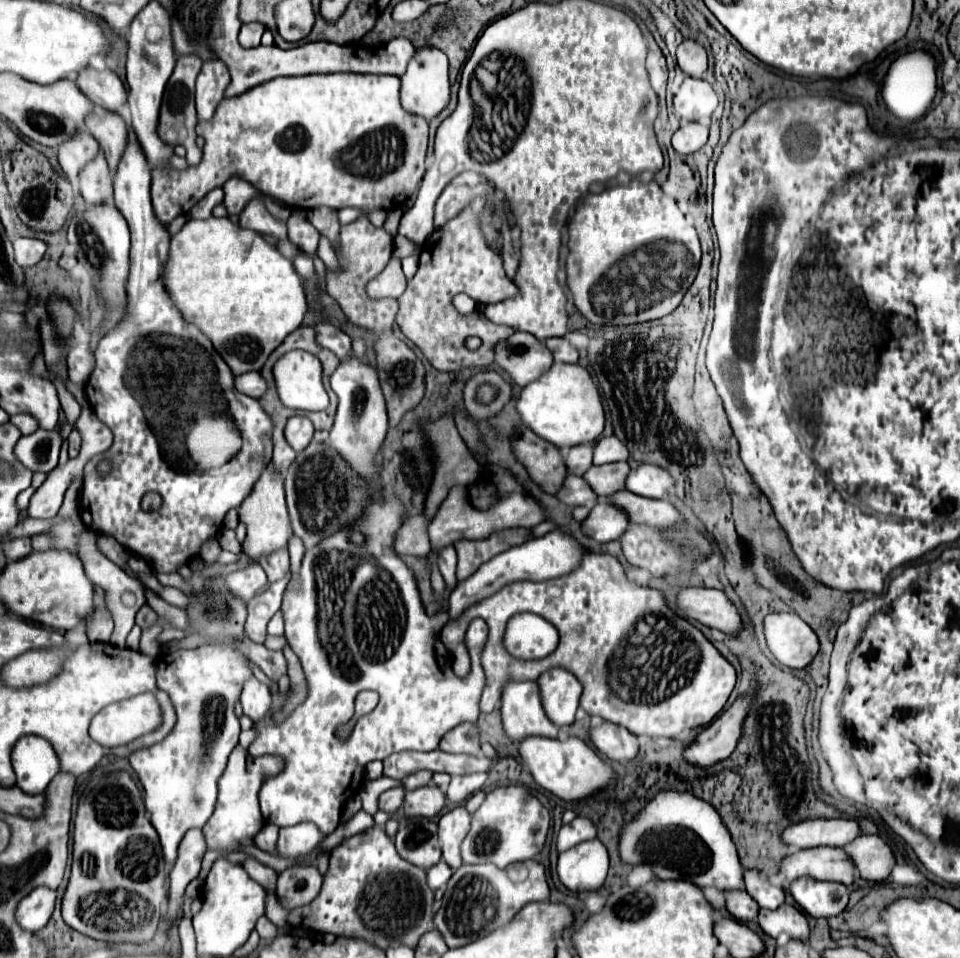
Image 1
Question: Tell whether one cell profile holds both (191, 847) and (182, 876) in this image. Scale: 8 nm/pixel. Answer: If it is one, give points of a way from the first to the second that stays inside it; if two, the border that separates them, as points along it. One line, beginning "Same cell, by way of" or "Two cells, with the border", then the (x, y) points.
Same cell, by way of (180, 862)

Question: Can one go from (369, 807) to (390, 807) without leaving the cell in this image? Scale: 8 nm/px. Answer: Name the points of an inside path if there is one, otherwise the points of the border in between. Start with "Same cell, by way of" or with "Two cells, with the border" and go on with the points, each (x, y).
Two cells, with the border (378, 810), (378, 798), (379, 795), (381, 795), (381, 793), (384, 793), (385, 791), (388, 791), (389, 789), (395, 787), (403, 787)

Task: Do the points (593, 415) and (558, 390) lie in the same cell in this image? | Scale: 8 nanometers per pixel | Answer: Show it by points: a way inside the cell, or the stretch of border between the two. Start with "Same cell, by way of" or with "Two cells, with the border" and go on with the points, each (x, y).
Same cell, by way of (563, 404)

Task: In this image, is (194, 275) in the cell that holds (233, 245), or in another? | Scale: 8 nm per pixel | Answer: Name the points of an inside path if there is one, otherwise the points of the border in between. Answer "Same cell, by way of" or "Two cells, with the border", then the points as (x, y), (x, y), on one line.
Same cell, by way of (218, 263)

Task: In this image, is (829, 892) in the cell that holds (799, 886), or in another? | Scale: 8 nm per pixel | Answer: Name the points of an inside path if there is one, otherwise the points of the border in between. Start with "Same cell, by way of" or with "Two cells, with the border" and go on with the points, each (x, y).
Same cell, by way of (802, 896), (824, 892)

